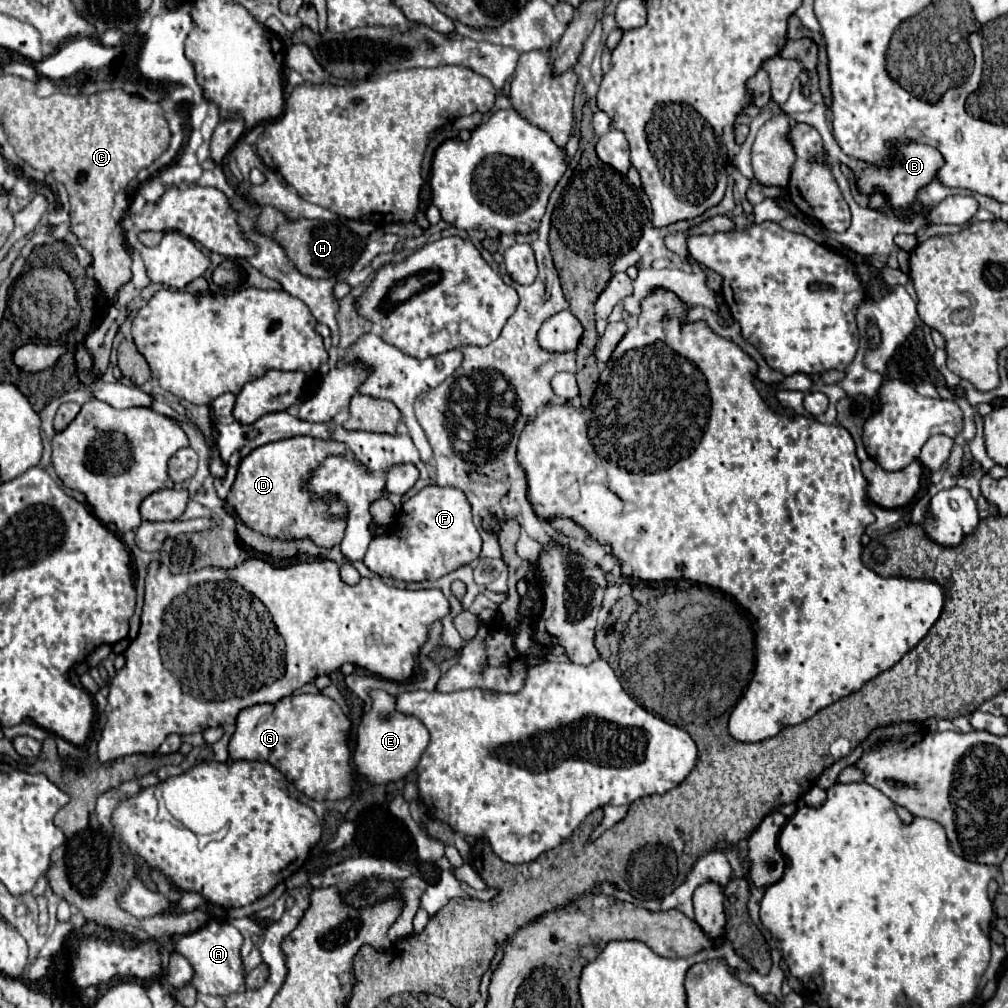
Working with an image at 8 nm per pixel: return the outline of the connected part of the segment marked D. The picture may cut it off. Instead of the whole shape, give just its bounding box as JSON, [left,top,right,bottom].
[226,437,346,547]

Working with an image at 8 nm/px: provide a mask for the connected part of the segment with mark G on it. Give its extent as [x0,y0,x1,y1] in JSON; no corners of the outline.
[228,693,357,801]

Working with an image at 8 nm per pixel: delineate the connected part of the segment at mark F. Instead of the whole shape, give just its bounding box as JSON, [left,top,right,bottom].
[364,487,482,583]

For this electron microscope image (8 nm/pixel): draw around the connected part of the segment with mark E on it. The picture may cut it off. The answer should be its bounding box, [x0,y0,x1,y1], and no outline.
[354,691,430,783]

